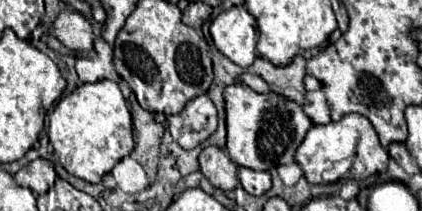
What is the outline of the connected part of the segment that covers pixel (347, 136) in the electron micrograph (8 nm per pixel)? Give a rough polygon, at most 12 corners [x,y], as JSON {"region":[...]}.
{"region":[[367,117],[313,125],[295,151],[309,183],[335,161],[385,173],[387,151]]}

